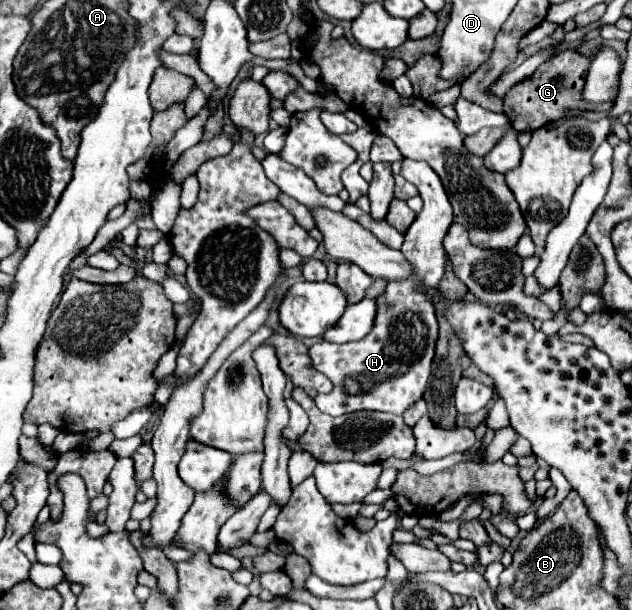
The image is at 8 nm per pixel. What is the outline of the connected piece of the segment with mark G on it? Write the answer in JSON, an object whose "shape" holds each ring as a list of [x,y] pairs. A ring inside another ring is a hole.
{"shape":[[[566,49],[558,53],[548,63],[540,65],[528,79],[516,83],[506,95],[504,95],[504,113],[510,119],[510,125],[516,131],[536,131],[540,127],[546,127],[548,123],[564,117],[570,109],[582,109],[582,111],[606,111],[612,107],[612,103],[596,105],[586,103],[582,99],[582,87],[586,81],[586,65],[588,57]]]}

